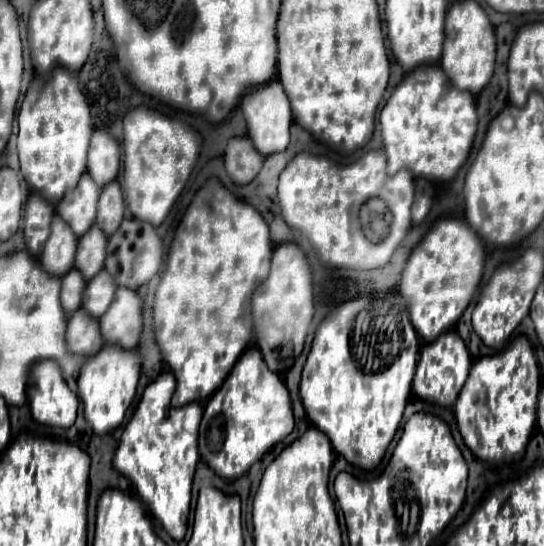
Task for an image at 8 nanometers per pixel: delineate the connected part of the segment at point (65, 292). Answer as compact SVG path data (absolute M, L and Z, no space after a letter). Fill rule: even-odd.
M70 269L62 277L62 291L60 291L60 303L66 311L66 315L72 315L82 303L82 291L86 287L86 281L78 269Z

